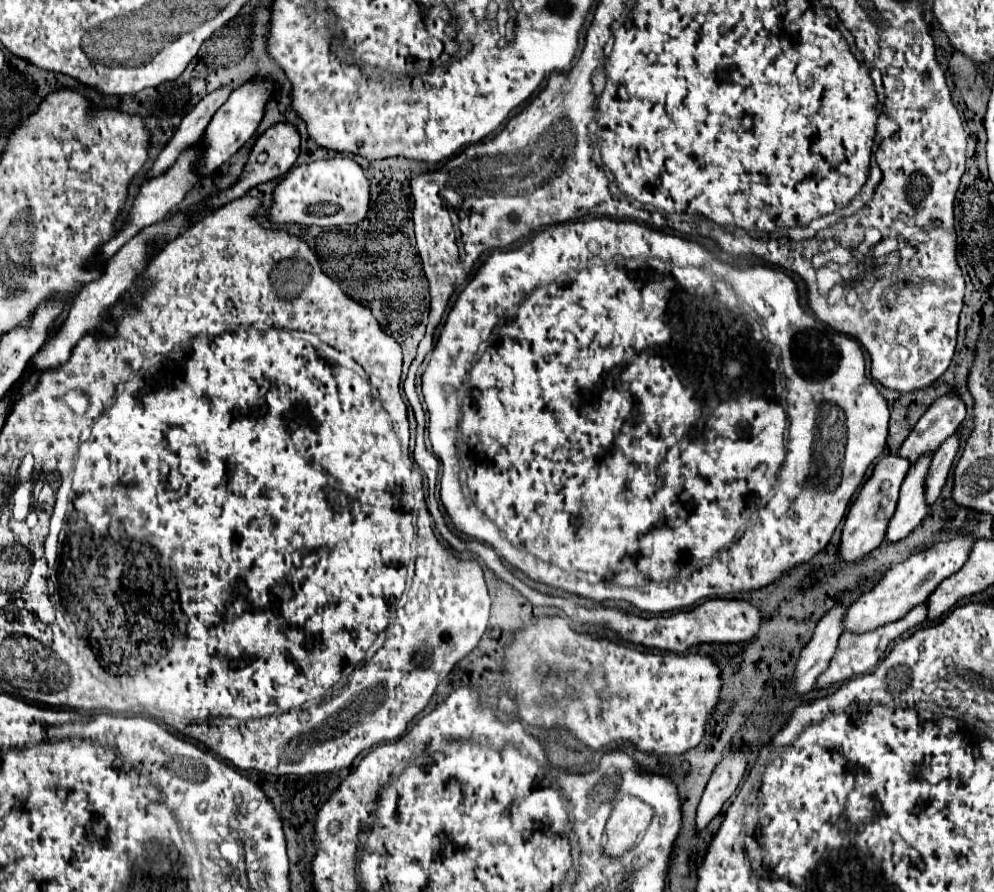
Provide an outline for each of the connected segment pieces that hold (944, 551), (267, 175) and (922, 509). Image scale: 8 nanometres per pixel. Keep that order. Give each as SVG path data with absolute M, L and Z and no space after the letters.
M960 535L954 541L936 545L928 551L912 555L904 563L894 565L872 591L864 593L854 605L848 607L848 611L844 615L844 631L860 635L860 633L868 633L868 631L874 631L878 627L884 627L888 623L902 619L912 607L922 605L942 579L956 573L966 563L966 557L968 557L972 545L974 545L972 537Z
M290 123L272 125L272 127L270 127L262 137L258 137L258 141L254 143L254 147L252 147L252 151L250 151L250 157L248 157L248 161L246 161L246 165L244 165L244 171L242 171L240 179L238 179L230 189L224 189L224 191L220 191L220 193L210 195L204 205L208 207L208 211L214 211L214 209L218 209L218 207L222 207L222 205L226 205L226 203L230 203L230 201L234 201L234 199L244 197L244 195L248 193L248 189L252 189L252 187L256 187L256 185L262 185L262 183L266 183L266 181L272 181L272 179L282 177L284 173L288 173L288 171L292 169L294 161L298 159L298 153L300 153L300 135L298 135L296 127L290 125Z
M920 457L918 463L908 471L902 487L900 487L900 497L896 511L888 523L884 545L898 543L900 539L906 539L918 523L926 517L928 505L924 503L924 489L922 489L922 479L926 479L926 469L930 465L930 457Z

